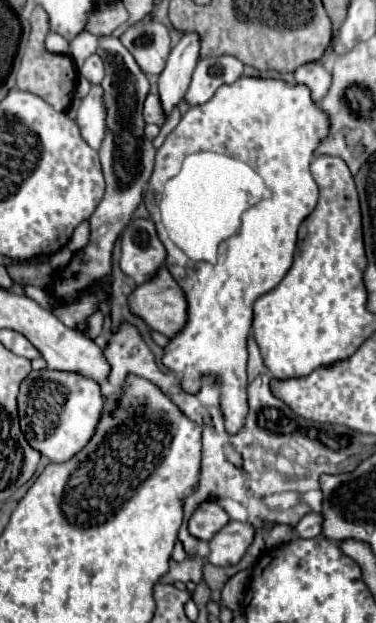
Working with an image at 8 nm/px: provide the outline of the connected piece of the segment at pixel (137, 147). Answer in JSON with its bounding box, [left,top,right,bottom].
[50,37,156,329]

